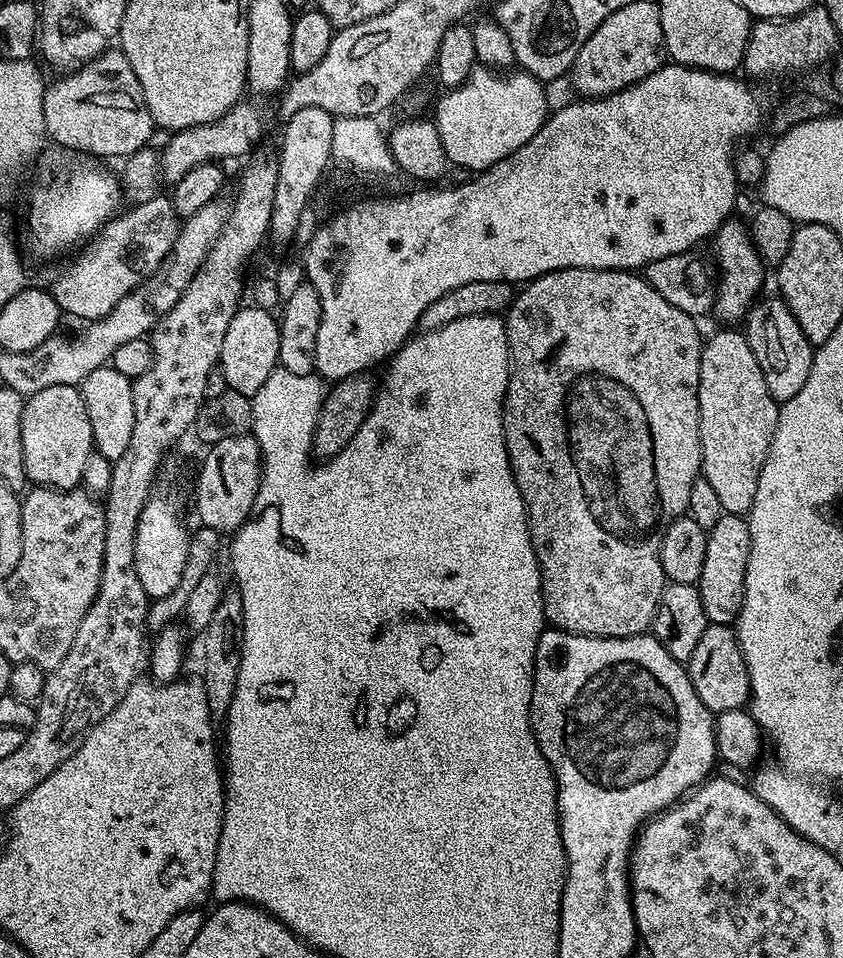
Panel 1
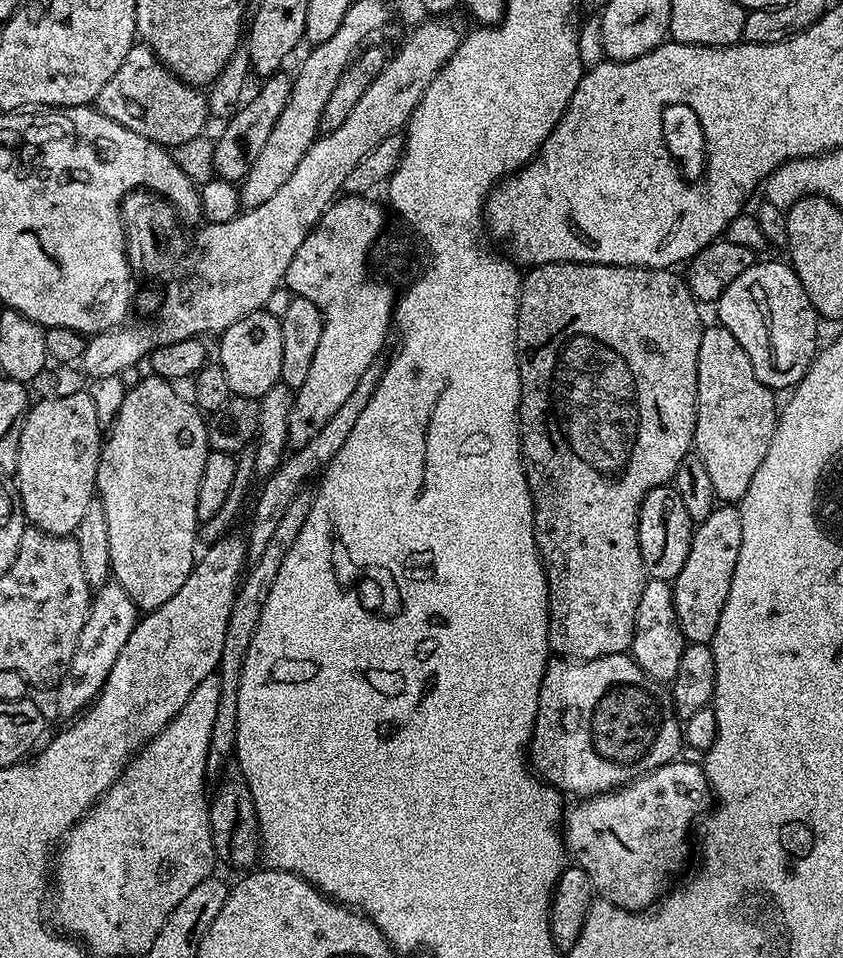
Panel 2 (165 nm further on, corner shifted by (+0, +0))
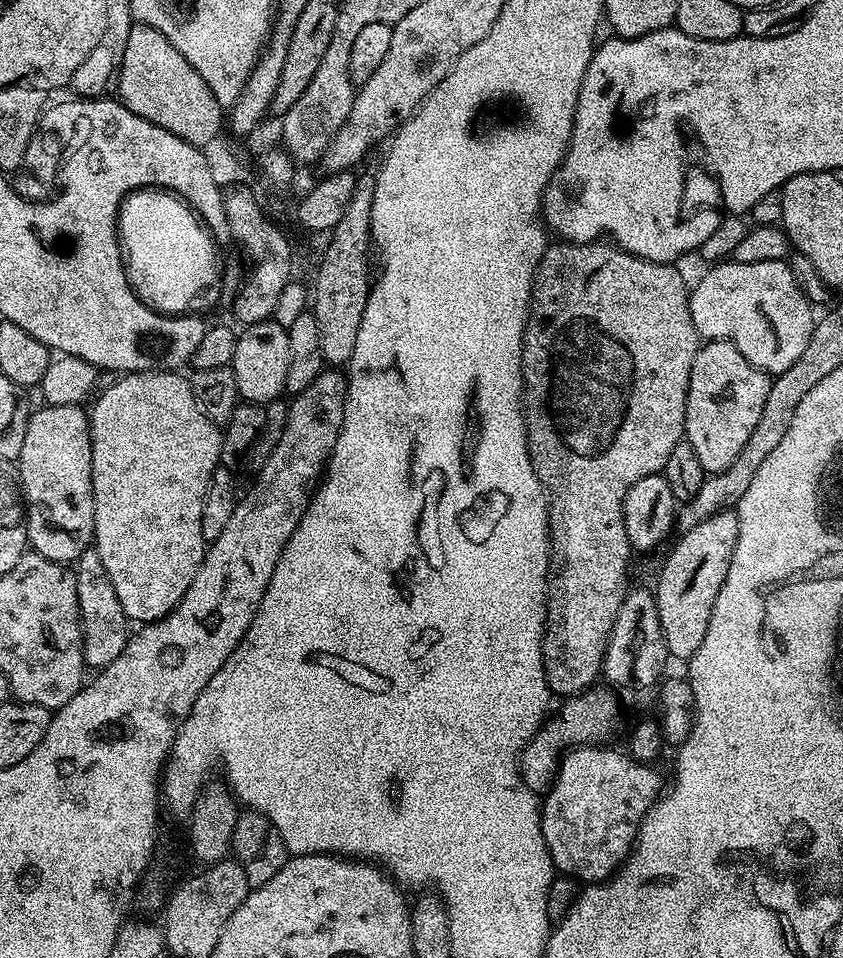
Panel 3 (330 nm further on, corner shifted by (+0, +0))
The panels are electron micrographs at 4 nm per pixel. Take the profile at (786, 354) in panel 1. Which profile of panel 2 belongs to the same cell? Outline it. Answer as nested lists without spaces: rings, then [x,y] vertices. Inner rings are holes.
[[[781,260],[757,262],[750,270],[738,274],[715,301],[714,308],[720,319],[719,327],[738,338],[738,346],[746,350],[746,358],[750,358],[750,366],[754,366],[754,374],[758,374],[760,381],[773,390],[792,390],[818,355],[818,317],[791,263]]]

